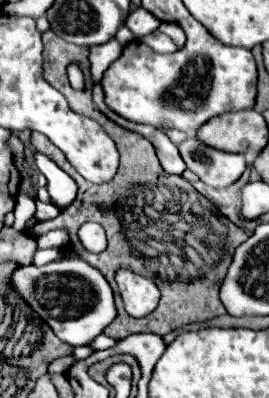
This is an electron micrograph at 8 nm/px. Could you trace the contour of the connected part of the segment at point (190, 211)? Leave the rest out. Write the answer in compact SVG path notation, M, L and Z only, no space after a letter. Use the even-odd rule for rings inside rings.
M46 31L42 35L42 39L44 39L44 53L42 53L44 55L44 79L68 99L72 111L76 111L78 115L90 117L104 127L104 131L112 137L112 141L118 147L120 167L118 167L116 177L110 183L92 185L90 181L84 181L72 169L72 165L68 163L64 153L60 153L60 149L52 141L48 141L48 137L44 137L40 133L32 133L30 143L34 145L34 149L48 155L56 165L60 165L62 171L66 171L78 183L78 197L72 201L72 205L62 209L62 213L58 217L34 225L32 229L28 229L28 233L42 235L50 229L66 229L70 235L70 247L72 247L74 255L84 259L86 263L98 267L108 283L114 283L114 275L120 267L128 267L136 273L140 271L144 277L154 279L156 287L162 293L160 303L154 309L154 313L134 319L122 307L118 307L116 319L104 329L104 335L108 335L112 339L124 339L130 333L166 335L184 323L204 321L204 319L212 319L216 315L224 315L226 309L224 309L222 301L218 299L218 289L220 289L222 277L226 275L228 265L232 263L234 249L248 239L248 233L242 231L240 227L236 227L234 223L230 223L184 177L164 173L150 141L146 141L138 133L130 133L130 131L118 127L116 123L106 119L94 107L92 83L88 77L88 47L68 45L68 43L60 41L60 37L56 37L56 33L52 33L52 31ZM72 61L78 61L78 65L86 77L84 91L72 89L72 85L68 81L68 65ZM206 217L216 217L216 227L212 227ZM86 221L96 221L106 229L108 247L100 255L88 253L78 241L76 233L78 233L80 225ZM184 235L198 235L198 253L196 253L196 249L190 249L182 241ZM172 245L180 245L180 247L176 249ZM172 255L186 255L184 265L190 265L194 259L204 259L204 277L196 277L196 271L188 271L188 281L182 281L182 277L186 277L186 273L182 273L178 269L178 265L172 263Z

